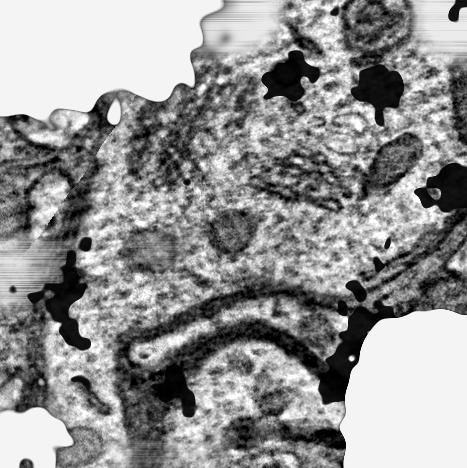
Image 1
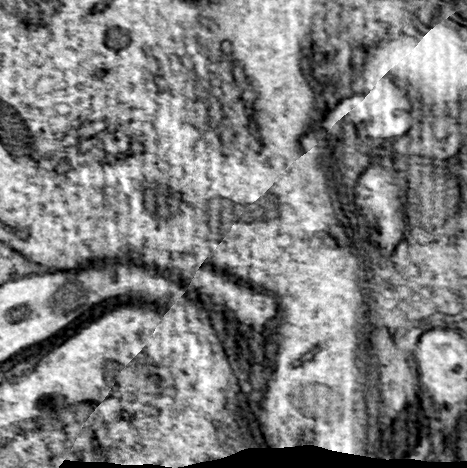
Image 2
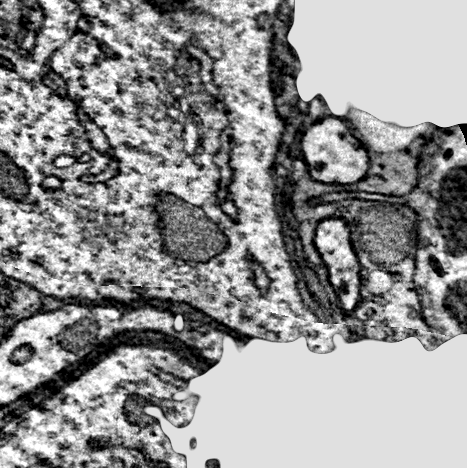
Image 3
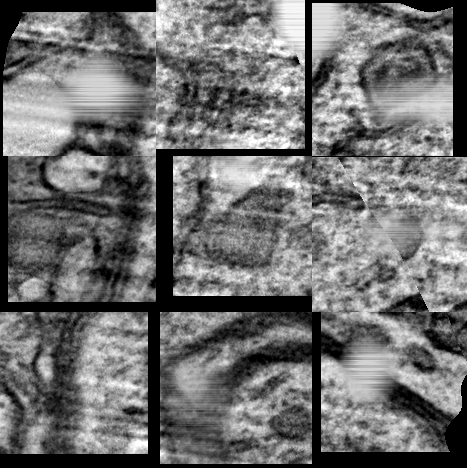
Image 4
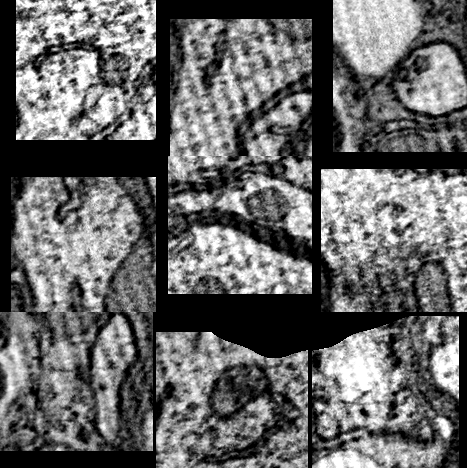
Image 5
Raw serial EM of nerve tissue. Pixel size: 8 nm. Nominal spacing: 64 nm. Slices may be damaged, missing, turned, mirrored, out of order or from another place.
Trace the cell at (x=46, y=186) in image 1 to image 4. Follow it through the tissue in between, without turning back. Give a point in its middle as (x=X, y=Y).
(x=76, y=272)

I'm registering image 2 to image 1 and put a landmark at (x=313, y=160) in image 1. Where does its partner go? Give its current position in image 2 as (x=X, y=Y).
(x=84, y=125)

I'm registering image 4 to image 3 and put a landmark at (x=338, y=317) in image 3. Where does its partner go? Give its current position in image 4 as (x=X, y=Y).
(x=54, y=320)

